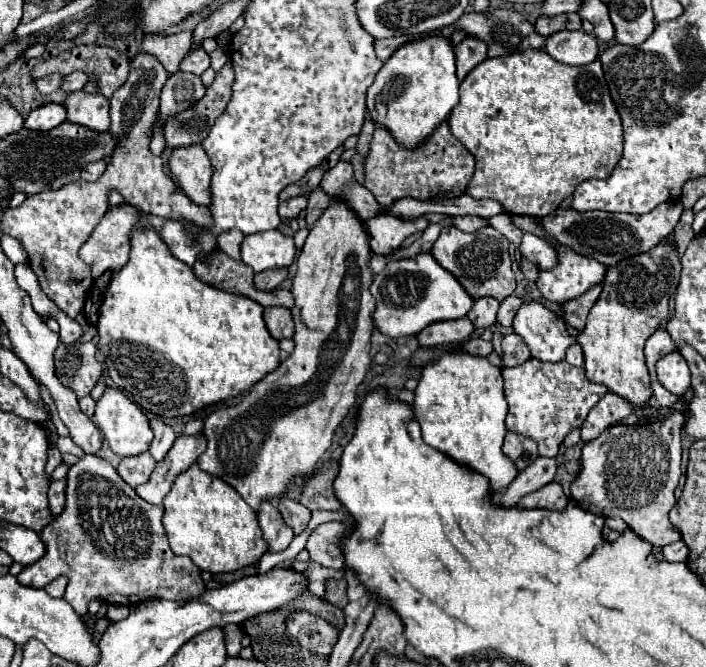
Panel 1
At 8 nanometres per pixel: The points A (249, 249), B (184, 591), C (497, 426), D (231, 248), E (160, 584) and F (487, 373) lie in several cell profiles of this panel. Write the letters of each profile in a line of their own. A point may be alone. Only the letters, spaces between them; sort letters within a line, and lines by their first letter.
A
B E
C F
D

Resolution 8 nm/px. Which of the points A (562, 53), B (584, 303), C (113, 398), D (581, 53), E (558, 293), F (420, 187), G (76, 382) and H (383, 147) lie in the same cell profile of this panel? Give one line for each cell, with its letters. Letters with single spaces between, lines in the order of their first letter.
A D
B
C
E
F H
G

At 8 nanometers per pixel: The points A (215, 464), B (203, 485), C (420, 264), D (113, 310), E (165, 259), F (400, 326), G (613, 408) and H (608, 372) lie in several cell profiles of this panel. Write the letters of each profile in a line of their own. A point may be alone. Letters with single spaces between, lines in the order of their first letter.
A
B
C F
D E
G
H

